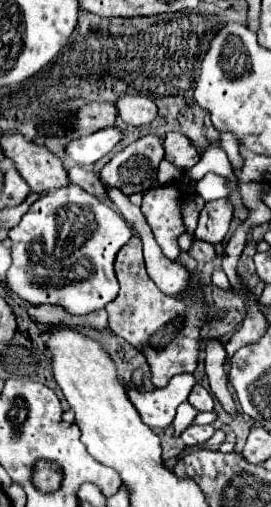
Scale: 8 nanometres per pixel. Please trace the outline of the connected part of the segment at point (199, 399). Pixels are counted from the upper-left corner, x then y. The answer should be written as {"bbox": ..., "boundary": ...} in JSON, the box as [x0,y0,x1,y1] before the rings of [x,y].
{"bbox":[188,383,214,411],"boundary":[[[200,383],[194,385],[194,389],[192,389],[188,401],[190,401],[198,411],[212,411],[212,407],[214,407],[212,395],[210,395],[210,393],[200,385]]]}

